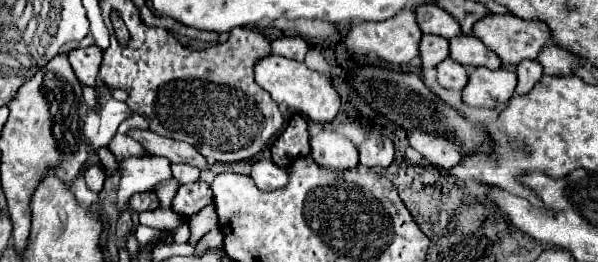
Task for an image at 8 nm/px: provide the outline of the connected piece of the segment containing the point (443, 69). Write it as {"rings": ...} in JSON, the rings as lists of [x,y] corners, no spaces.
{"rings":[[[447,58],[437,66],[437,80],[439,80],[439,86],[443,86],[443,88],[463,90],[465,84],[469,82],[469,74],[455,60]]]}

